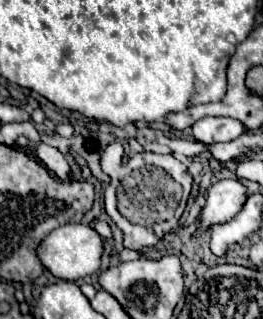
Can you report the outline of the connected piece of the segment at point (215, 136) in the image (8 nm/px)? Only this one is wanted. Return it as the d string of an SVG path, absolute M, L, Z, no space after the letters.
M201 118L191 126L191 130L193 130L193 138L205 144L231 142L245 132L243 124L231 118Z

